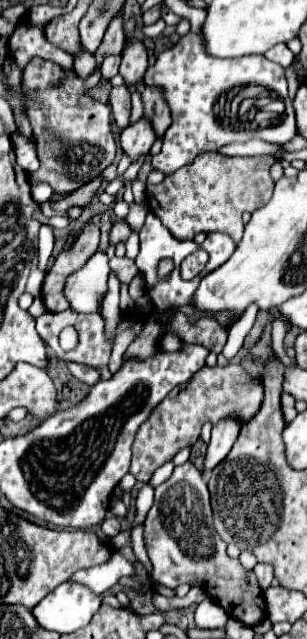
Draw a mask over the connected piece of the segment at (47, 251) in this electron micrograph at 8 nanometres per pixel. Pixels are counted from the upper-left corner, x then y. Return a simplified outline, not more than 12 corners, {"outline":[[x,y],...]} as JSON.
{"outline":[[53,227],[39,231],[39,269],[47,269],[47,261],[55,245]]}

